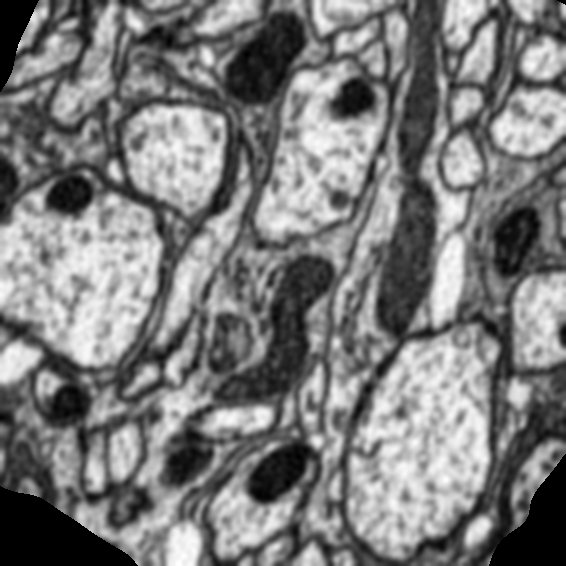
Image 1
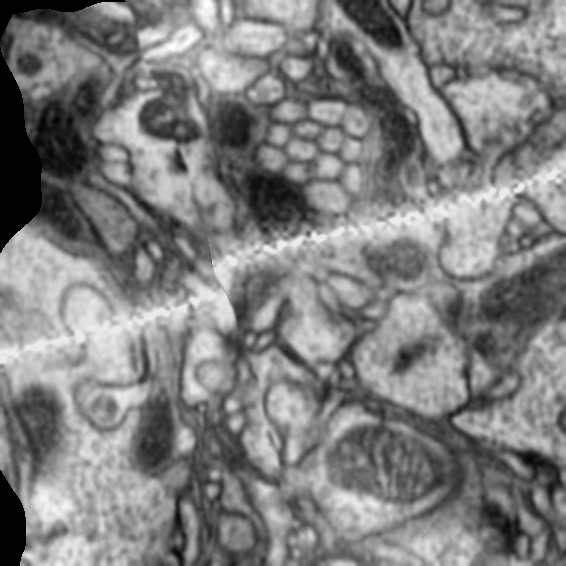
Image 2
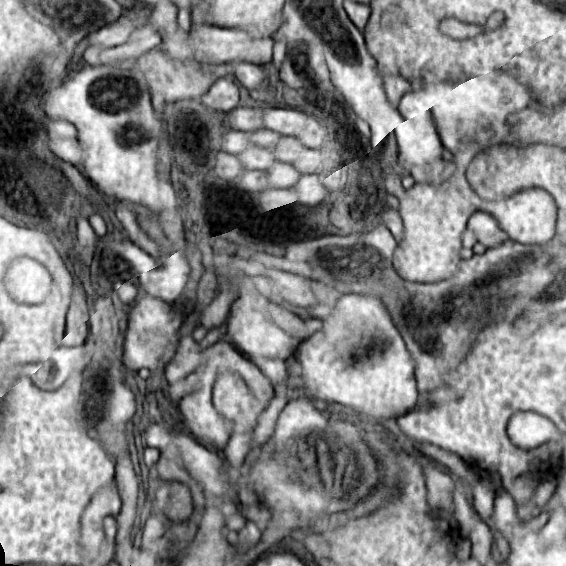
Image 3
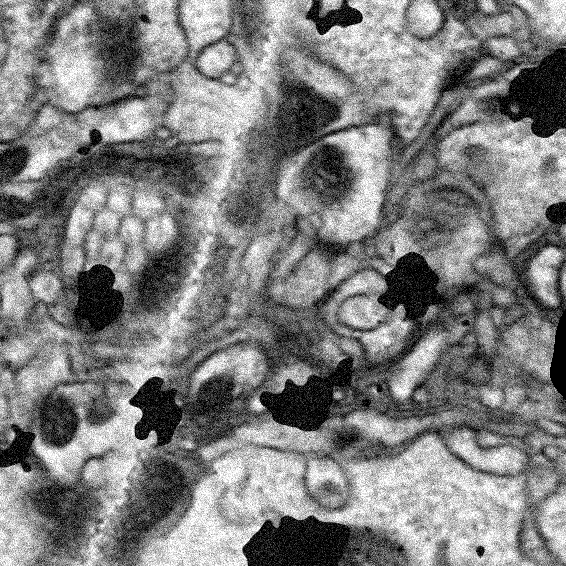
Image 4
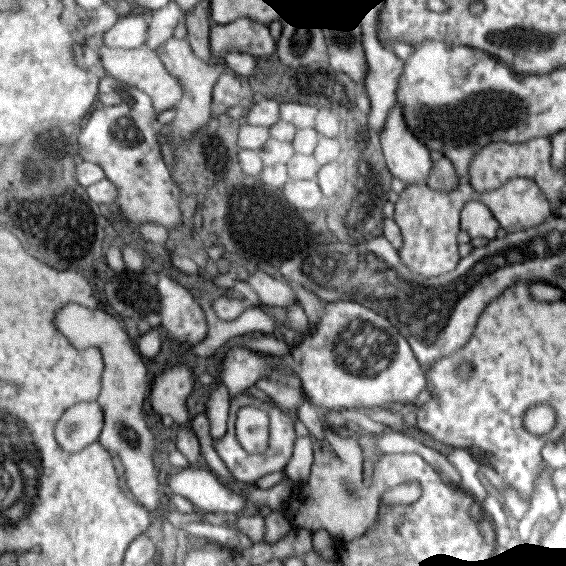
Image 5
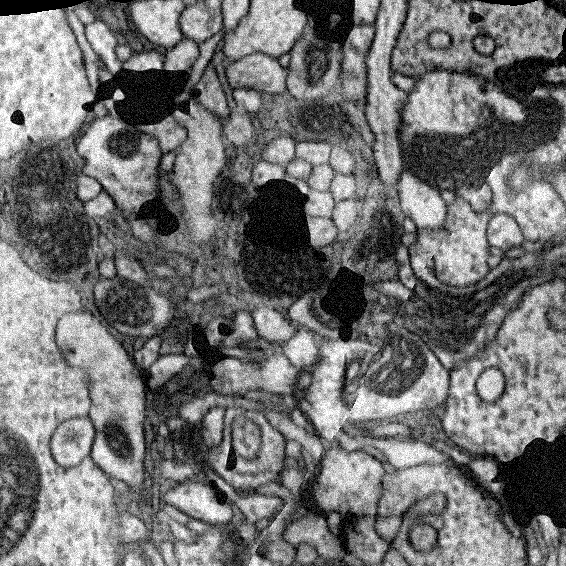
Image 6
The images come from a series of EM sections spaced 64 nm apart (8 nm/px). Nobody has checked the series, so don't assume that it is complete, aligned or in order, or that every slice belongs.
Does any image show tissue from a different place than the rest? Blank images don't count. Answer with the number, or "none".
1

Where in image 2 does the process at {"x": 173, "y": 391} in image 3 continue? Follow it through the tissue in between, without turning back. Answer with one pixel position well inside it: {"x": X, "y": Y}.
{"x": 235, "y": 423}

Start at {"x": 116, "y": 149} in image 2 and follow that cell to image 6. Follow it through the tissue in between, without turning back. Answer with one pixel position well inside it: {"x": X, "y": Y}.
{"x": 88, "y": 187}

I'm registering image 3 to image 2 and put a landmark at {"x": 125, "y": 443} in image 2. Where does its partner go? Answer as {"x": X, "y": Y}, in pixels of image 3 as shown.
{"x": 65, "y": 405}

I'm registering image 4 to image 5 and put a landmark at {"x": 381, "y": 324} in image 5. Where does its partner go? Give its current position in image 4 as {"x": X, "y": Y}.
{"x": 306, "y": 157}

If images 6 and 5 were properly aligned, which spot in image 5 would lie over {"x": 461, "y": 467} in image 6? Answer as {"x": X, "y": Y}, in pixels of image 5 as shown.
{"x": 434, "y": 455}

